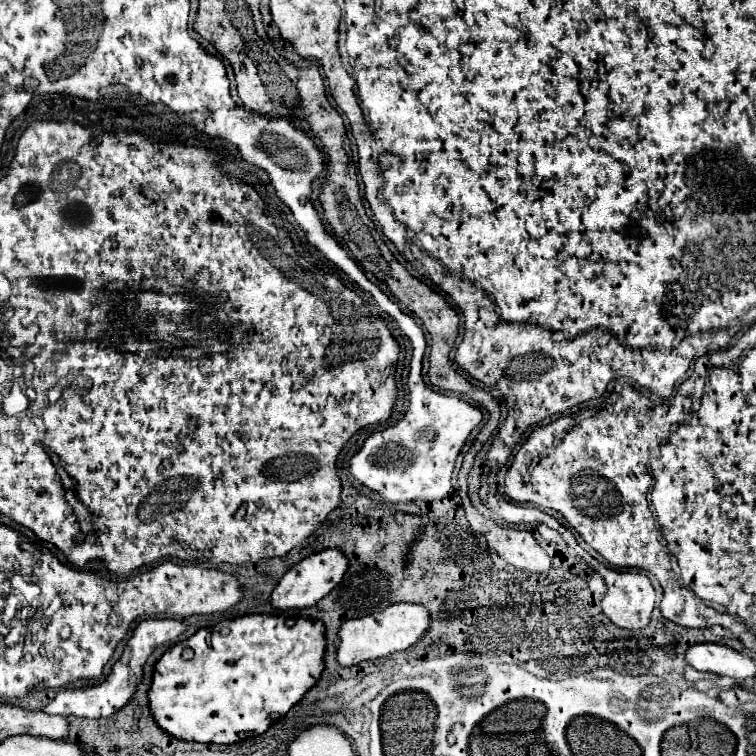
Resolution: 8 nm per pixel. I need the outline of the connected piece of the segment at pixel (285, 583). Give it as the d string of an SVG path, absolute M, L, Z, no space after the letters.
M326 549L320 553L312 553L284 573L284 577L280 579L280 583L274 587L270 595L270 605L278 611L314 607L320 599L324 599L340 583L346 569L348 569L348 561L338 549Z

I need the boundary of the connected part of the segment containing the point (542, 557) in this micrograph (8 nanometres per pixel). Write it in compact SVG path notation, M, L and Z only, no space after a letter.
M466 493L466 497L462 499L462 506L470 527L474 531L478 531L478 535L484 539L484 543L488 547L492 547L492 551L496 551L496 555L500 555L500 559L508 559L508 563L512 563L512 567L516 567L516 571L520 571L520 575L524 579L532 579L534 571L552 569L552 559L536 543L536 539L532 537L530 531L506 529L506 527L500 527L488 519L484 519L482 515L478 515L474 511L469 500Z

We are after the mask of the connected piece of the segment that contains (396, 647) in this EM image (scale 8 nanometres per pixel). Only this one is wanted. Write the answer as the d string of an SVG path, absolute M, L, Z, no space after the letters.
M396 603L386 607L384 611L378 611L360 619L344 621L338 631L340 645L336 651L336 659L340 665L358 665L368 659L378 659L378 657L386 657L390 653L408 649L422 639L424 631L428 629L428 623L430 623L428 609L414 603Z

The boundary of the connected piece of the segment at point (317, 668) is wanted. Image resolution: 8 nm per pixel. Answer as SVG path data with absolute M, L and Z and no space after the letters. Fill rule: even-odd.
M244 615L244 617L236 617L236 619L228 619L228 621L220 621L218 625L214 627L204 627L204 629L198 629L190 639L186 641L180 641L176 645L172 645L154 665L154 675L152 675L152 683L150 683L150 689L148 689L148 707L150 707L150 713L156 721L156 725L176 737L176 739L184 739L184 741L198 741L198 743L222 743L222 745L230 745L230 743L238 743L238 741L244 741L248 737L256 737L260 733L264 733L276 719L284 717L292 705L296 705L302 695L320 679L320 673L324 669L324 663L322 663L322 655L324 655L324 647L326 647L326 641L324 641L324 627L320 621L312 621L312 619L292 619L288 623L286 617L282 615ZM182 647L192 647L194 651L194 657L184 661L180 657L182 653Z

